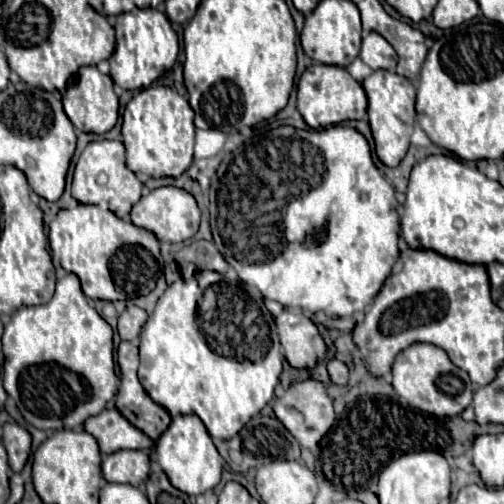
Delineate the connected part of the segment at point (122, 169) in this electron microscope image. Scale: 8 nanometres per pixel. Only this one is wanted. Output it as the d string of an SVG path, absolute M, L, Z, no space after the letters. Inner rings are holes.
M98 140L98 142L90 142L84 152L80 154L76 168L74 168L74 178L72 178L72 196L82 202L82 204L94 204L94 206L102 206L112 210L118 218L128 220L128 214L132 210L132 206L140 200L142 194L142 182L136 178L136 174L132 170L126 168L124 164L124 156L122 156L122 142L116 140ZM98 174L106 174L108 182L106 184L98 184L96 178Z

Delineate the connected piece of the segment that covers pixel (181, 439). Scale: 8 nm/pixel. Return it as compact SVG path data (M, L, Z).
M194 414L192 416L174 416L168 430L154 444L154 454L156 454L162 470L168 474L170 484L186 494L194 494L194 496L204 494L206 490L216 488L222 480L224 460L218 454L216 446L212 444L212 438L206 432L206 426L202 426L202 420Z

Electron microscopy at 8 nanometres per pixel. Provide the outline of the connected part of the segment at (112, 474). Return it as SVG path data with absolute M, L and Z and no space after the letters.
M118 450L102 458L102 474L108 482L140 486L150 472L148 454L142 450Z

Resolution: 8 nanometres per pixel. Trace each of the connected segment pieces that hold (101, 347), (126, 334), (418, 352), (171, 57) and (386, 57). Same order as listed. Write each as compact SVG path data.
M66 274L56 284L54 298L42 306L18 308L4 326L4 390L16 402L20 414L40 430L62 430L84 424L86 418L102 412L118 390L118 376L114 372L114 348L110 324L88 304L80 290L76 274Z
M128 304L128 308L118 318L118 334L120 334L120 338L126 340L126 342L136 342L146 318L148 318L148 314L142 308L138 308L134 304Z
M426 342L412 344L396 356L392 364L392 386L398 396L408 400L408 404L434 416L458 416L472 402L468 374L454 366L442 348Z
M144 8L116 16L116 50L110 56L110 78L124 90L148 88L156 78L166 74L178 56L178 36L160 10Z
M370 32L362 38L360 58L372 70L392 70L396 66L396 60L398 60L394 48L376 32Z

